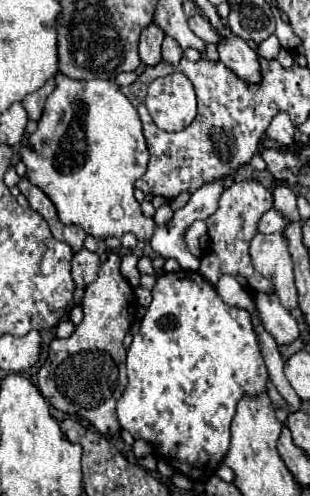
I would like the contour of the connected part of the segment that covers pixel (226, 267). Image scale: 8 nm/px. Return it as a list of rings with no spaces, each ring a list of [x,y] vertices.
[[[240,181],[236,185],[230,185],[222,193],[220,207],[206,219],[212,251],[208,251],[202,257],[202,267],[200,267],[200,273],[212,285],[218,281],[220,275],[228,273],[228,275],[234,275],[238,279],[238,283],[244,285],[244,289],[248,289],[250,293],[256,293],[256,291],[272,293],[274,291],[272,283],[252,267],[252,259],[250,259],[250,253],[248,253],[250,241],[256,235],[256,225],[258,225],[260,217],[268,209],[272,209],[272,205],[274,205],[272,193],[270,193],[270,189],[260,185],[260,181]]]

